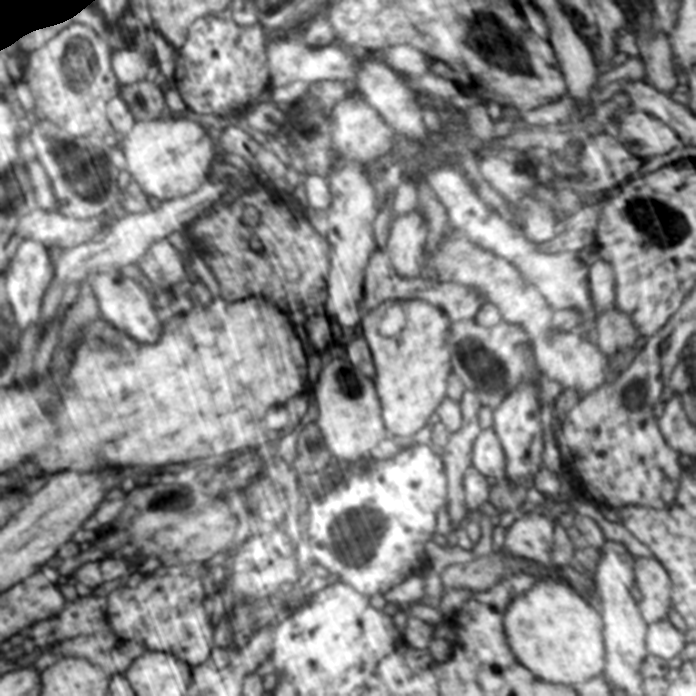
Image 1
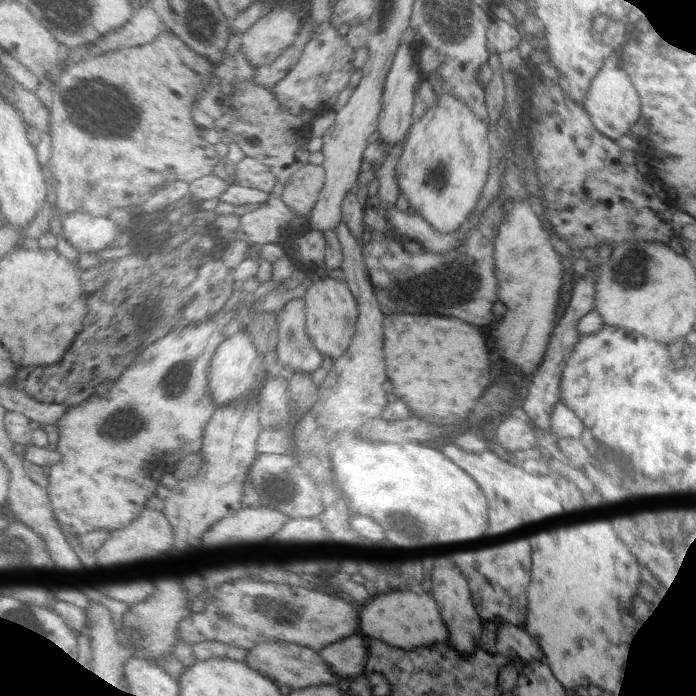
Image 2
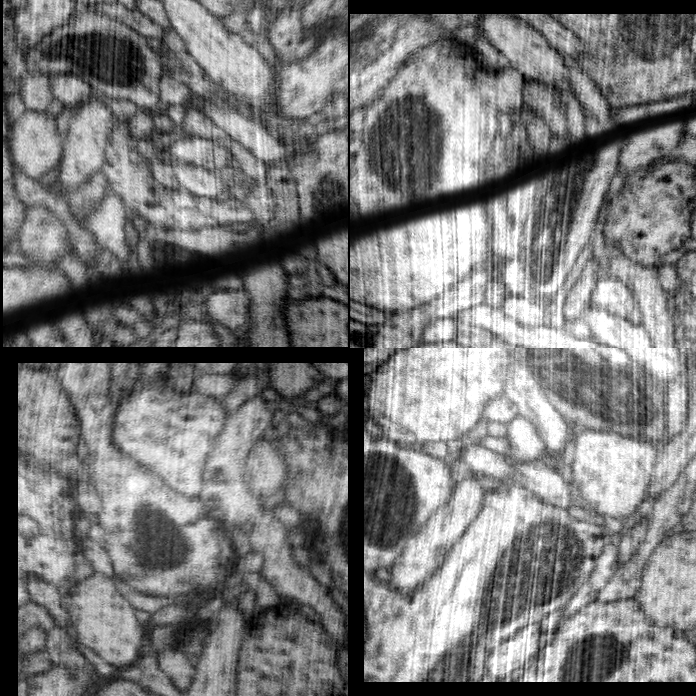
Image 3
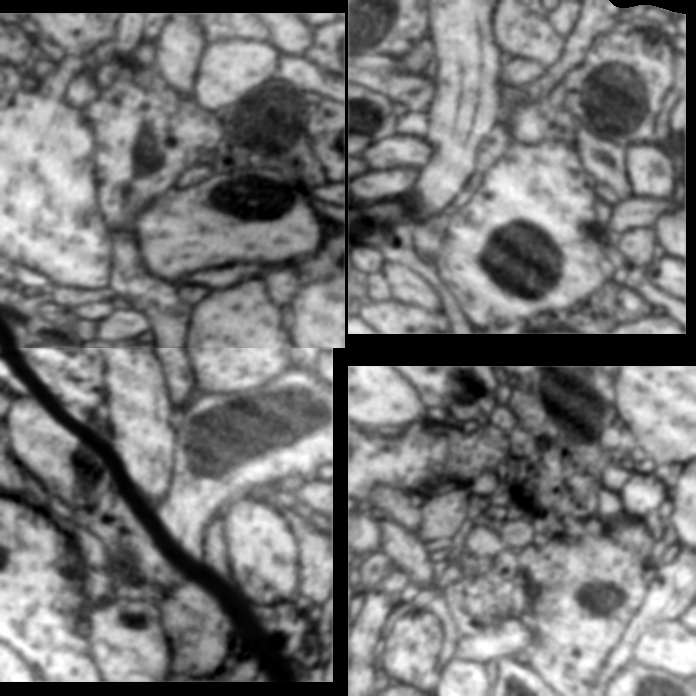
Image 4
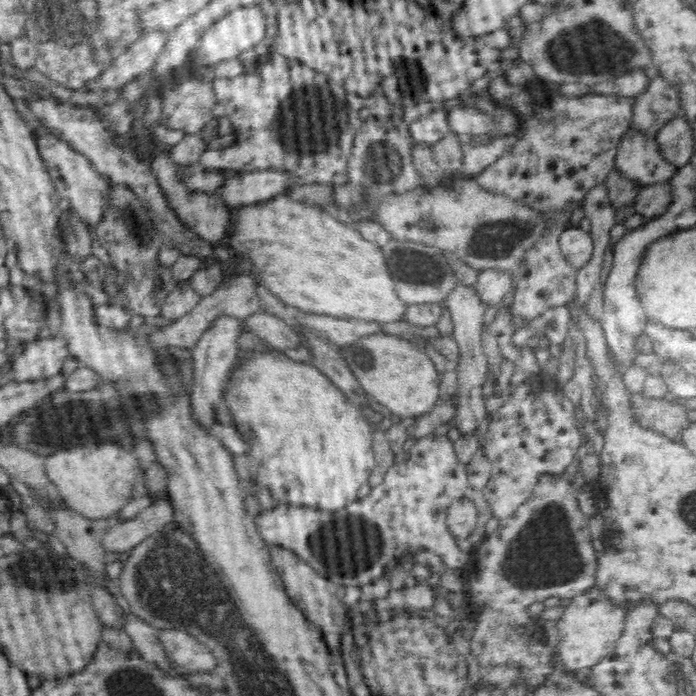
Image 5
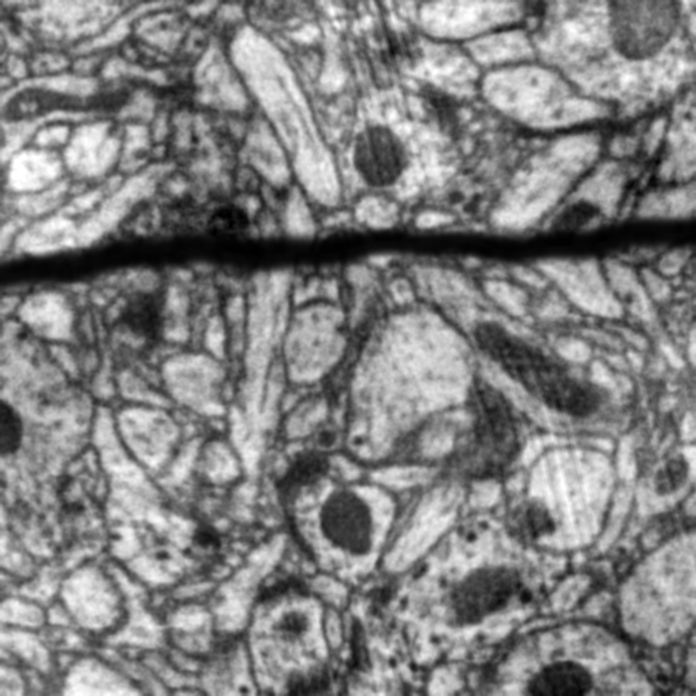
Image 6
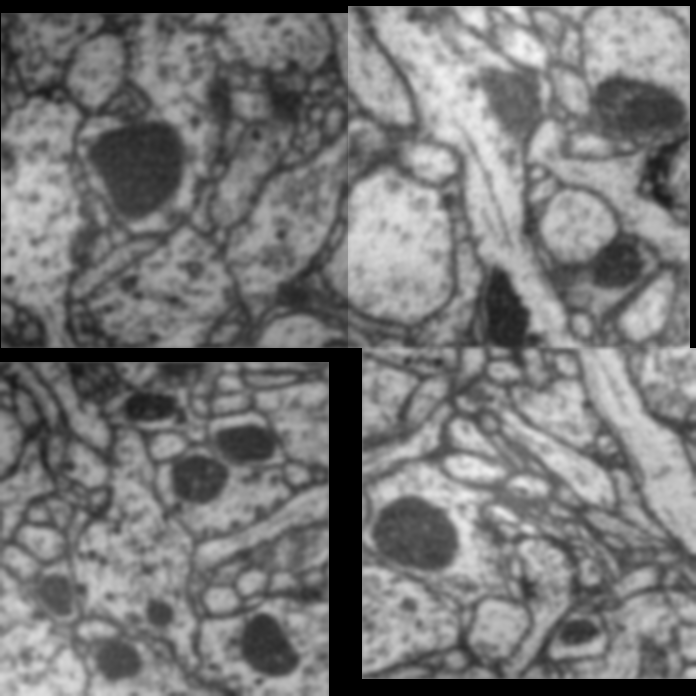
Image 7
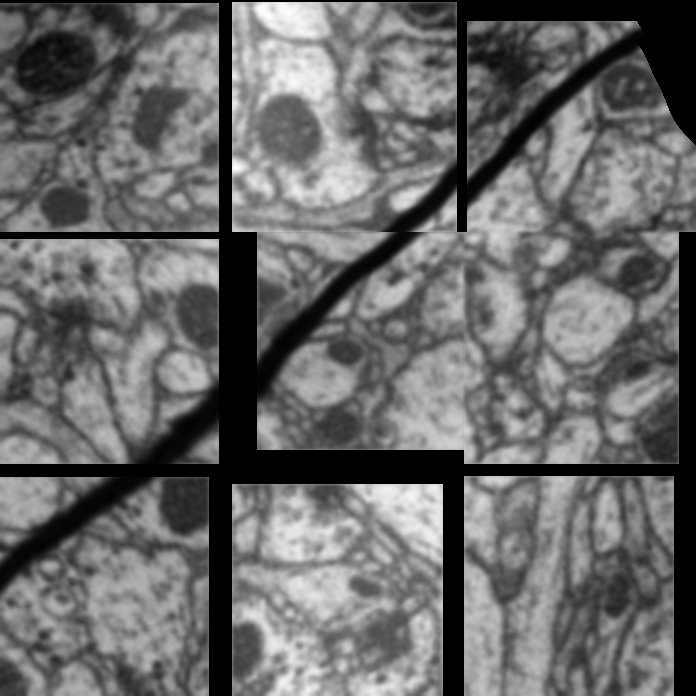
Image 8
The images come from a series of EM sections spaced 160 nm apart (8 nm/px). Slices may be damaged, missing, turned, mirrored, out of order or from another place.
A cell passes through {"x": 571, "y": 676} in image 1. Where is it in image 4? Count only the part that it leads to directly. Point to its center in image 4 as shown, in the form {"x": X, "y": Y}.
{"x": 662, "y": 394}

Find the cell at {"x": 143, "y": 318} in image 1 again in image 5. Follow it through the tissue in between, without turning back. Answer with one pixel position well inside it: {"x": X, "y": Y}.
{"x": 409, "y": 510}

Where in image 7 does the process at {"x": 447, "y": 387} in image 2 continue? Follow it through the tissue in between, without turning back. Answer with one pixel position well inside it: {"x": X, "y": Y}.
{"x": 391, "y": 251}

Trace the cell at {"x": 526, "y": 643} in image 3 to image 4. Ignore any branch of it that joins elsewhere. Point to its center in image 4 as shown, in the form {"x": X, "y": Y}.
{"x": 127, "y": 644}

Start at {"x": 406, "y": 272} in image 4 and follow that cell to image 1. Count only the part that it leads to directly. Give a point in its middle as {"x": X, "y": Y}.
{"x": 488, "y": 459}

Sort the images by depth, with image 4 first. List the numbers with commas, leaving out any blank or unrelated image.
4, 2, 6, 3, 5, 7, 8, 1

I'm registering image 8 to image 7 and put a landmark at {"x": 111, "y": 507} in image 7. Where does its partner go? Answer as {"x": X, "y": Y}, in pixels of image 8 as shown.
{"x": 85, "y": 323}

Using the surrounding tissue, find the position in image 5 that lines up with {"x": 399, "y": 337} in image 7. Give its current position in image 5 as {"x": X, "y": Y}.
{"x": 288, "y": 357}

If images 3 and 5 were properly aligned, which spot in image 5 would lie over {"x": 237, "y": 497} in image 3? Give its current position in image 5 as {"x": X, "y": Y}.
{"x": 476, "y": 521}

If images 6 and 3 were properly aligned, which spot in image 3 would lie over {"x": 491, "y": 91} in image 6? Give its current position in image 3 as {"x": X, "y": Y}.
{"x": 514, "y": 56}

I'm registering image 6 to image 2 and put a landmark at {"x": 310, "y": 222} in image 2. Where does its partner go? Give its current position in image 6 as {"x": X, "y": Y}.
{"x": 238, "y": 415}

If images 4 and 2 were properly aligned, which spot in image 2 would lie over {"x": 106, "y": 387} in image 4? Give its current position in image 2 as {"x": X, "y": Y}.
{"x": 556, "y": 344}

